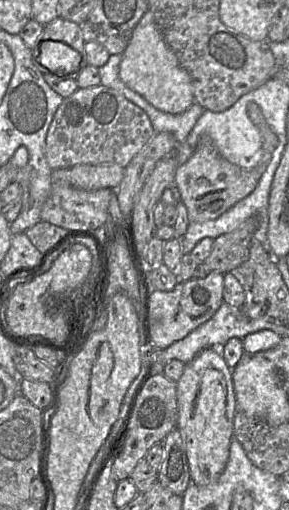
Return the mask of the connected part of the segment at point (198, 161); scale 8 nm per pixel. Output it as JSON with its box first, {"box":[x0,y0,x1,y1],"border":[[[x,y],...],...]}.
{"box":[174,135,263,222],"border":[[[208,135],[199,138],[192,156],[178,166],[174,185],[179,190],[181,201],[187,209],[190,222],[204,222],[218,218],[256,188],[263,170],[246,171],[229,162],[219,153]]]}

